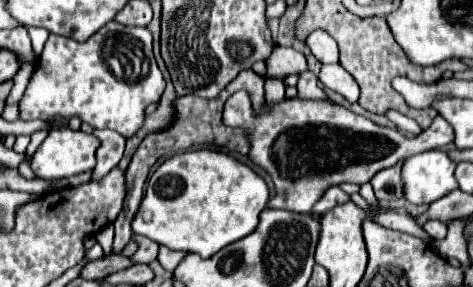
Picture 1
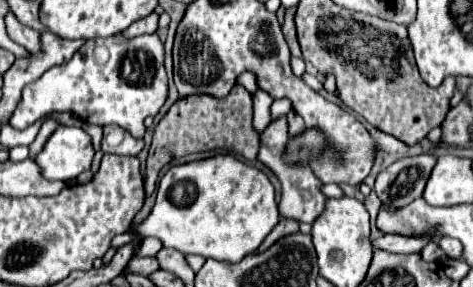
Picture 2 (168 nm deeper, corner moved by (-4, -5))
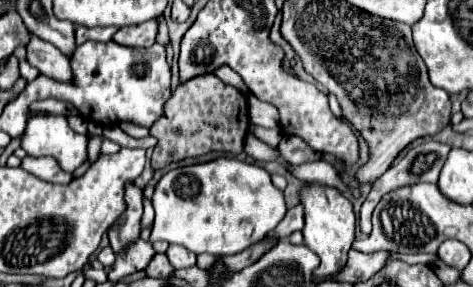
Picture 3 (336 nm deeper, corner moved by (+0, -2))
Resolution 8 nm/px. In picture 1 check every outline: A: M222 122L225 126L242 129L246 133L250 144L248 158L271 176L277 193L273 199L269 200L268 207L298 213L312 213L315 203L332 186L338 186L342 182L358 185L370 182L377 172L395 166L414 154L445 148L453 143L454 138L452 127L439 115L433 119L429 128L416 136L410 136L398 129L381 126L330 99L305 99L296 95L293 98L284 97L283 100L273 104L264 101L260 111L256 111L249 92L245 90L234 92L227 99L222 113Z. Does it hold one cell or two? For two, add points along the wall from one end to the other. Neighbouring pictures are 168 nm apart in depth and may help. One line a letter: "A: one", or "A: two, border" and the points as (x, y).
A: one

